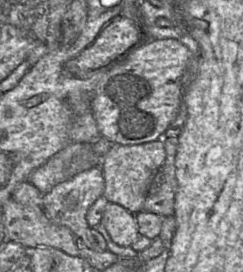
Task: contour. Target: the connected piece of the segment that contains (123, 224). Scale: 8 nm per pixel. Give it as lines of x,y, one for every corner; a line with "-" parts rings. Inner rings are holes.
108,202
101,224
112,241
122,247
130,247
140,236
135,215
116,203

